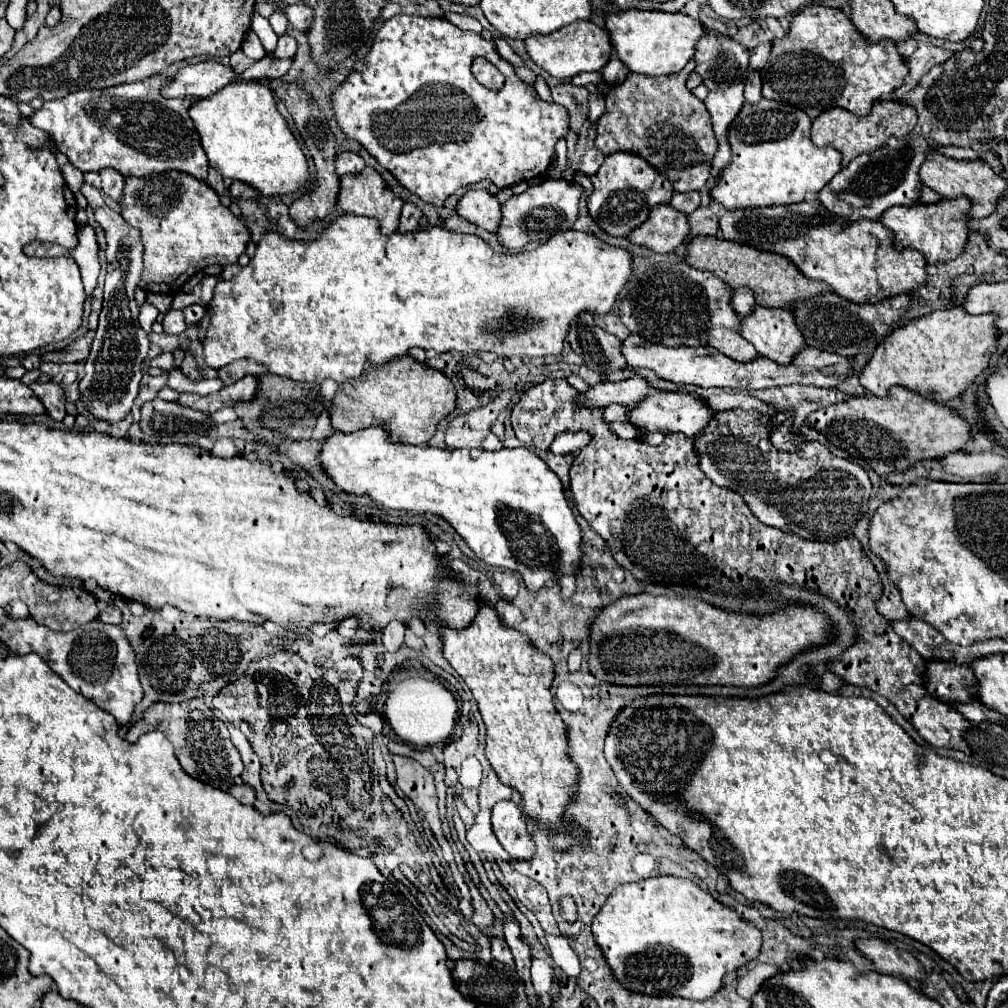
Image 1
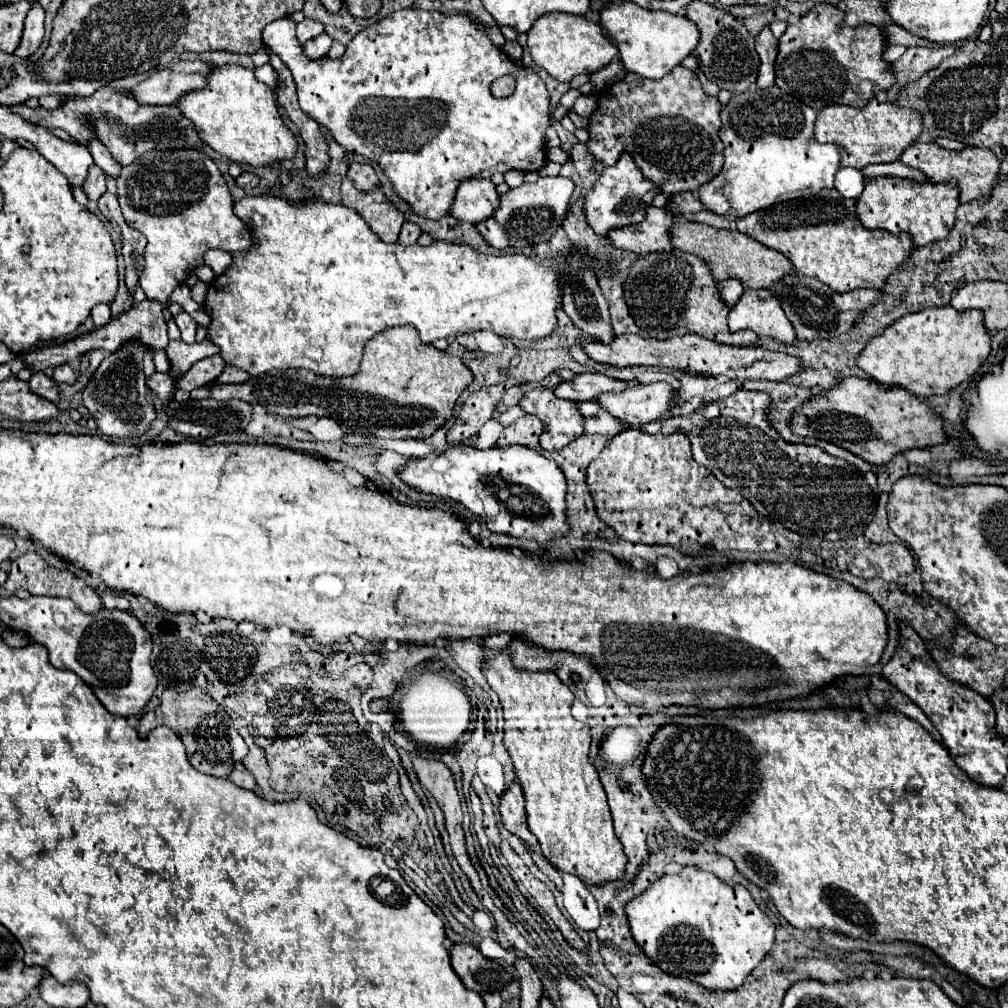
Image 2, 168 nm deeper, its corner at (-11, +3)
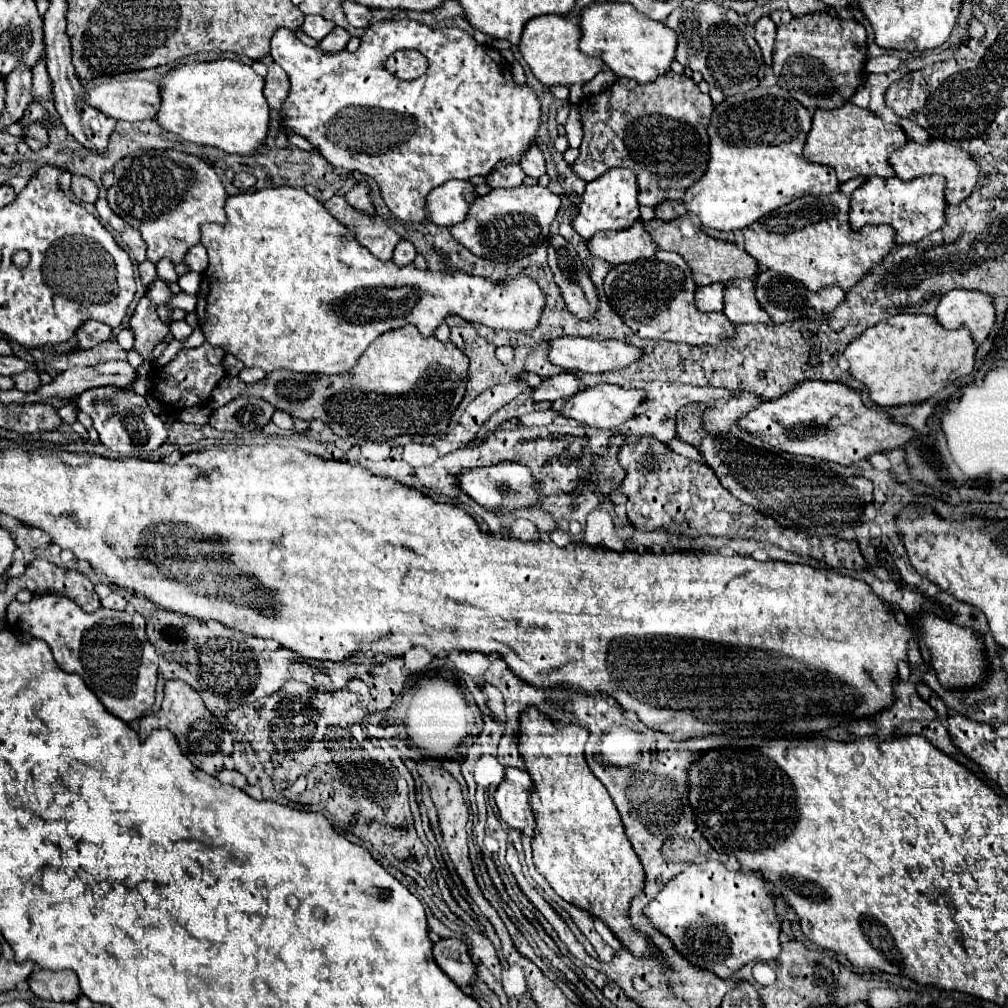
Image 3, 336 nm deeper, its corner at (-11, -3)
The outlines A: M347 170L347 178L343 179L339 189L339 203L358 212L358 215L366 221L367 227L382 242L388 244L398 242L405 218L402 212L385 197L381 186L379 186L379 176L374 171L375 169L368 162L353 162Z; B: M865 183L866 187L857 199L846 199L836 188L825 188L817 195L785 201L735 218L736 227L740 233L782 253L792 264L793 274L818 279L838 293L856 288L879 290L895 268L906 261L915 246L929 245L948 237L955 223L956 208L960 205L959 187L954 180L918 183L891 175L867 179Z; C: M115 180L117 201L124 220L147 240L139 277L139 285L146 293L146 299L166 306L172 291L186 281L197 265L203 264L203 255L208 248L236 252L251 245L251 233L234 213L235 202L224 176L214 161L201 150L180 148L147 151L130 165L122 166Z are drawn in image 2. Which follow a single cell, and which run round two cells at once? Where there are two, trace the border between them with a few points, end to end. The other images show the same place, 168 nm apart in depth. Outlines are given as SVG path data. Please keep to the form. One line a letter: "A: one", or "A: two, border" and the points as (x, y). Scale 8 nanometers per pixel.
A: two, border (347, 177), (364, 193), (369, 193), (379, 186)
B: two, border (855, 199), (855, 215), (867, 228), (883, 228), (894, 233), (904, 231), (914, 246)
C: one

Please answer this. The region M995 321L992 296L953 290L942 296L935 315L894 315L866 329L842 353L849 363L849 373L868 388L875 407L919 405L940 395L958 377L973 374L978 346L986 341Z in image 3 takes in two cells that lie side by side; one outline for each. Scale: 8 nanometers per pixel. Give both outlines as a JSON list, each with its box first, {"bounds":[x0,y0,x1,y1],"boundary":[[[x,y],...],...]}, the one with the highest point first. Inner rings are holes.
[{"bounds":[935,290,996,346],"boundary":[[[953,290],[942,296],[935,317],[945,329],[969,329],[975,344],[980,346],[996,321],[994,298],[984,292]]]},{"bounds":[842,314,978,409],"boundary":[[[901,314],[869,327],[853,339],[842,353],[849,363],[851,376],[868,388],[870,399],[875,407],[884,409],[893,405],[922,404],[927,399],[940,395],[944,387],[958,377],[970,376],[975,368],[977,350],[978,346],[969,329],[945,329],[938,323],[935,315]]]}]

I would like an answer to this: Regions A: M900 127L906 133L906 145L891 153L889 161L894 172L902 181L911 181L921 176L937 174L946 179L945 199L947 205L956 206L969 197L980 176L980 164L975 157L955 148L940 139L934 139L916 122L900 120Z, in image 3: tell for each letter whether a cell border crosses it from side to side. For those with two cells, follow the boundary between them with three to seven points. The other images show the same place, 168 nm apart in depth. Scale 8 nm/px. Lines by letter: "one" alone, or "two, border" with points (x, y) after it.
A: two, border (932, 137), (929, 143), (919, 143), (913, 139), (909, 140)

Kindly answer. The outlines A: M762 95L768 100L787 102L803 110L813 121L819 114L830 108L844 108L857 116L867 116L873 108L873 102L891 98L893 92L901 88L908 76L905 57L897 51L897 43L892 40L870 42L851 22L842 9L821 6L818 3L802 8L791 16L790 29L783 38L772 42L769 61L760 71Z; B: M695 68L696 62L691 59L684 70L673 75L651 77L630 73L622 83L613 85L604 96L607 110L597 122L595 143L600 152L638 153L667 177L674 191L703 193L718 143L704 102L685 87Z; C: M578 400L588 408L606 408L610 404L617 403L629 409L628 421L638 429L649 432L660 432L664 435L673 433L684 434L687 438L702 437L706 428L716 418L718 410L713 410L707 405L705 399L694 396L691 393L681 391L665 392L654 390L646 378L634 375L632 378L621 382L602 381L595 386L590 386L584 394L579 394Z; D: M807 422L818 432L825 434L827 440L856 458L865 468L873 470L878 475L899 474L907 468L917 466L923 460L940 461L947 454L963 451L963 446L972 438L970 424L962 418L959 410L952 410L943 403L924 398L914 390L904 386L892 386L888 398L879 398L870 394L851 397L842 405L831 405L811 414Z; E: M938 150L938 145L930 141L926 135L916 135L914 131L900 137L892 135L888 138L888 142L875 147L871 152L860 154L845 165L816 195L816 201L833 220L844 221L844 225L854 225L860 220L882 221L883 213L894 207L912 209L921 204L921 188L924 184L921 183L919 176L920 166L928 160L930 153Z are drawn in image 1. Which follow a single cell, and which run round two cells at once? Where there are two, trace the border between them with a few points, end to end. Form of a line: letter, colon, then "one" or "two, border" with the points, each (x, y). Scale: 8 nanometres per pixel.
A: one
B: one
C: two, border (655, 390), (645, 399), (634, 404), (630, 409)
D: one
E: one

